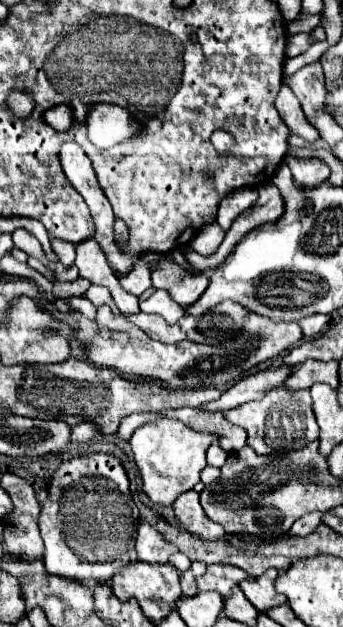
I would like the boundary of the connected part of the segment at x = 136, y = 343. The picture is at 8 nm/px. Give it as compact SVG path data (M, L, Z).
M101 306L95 322L101 328L101 334L95 342L85 344L89 362L117 368L123 376L131 380L165 380L173 390L177 388L199 388L199 386L221 386L233 380L241 380L243 372L251 370L259 362L271 360L287 352L293 344L303 338L303 332L297 322L271 322L269 318L259 318L251 314L245 322L239 338L231 340L225 346L205 346L195 342L179 342L179 344L161 344L141 332L135 324L127 322L121 314L113 316L109 306Z

